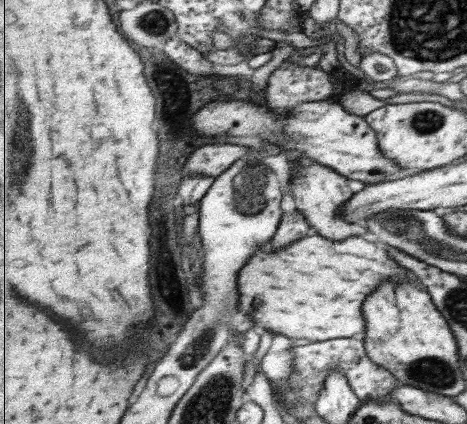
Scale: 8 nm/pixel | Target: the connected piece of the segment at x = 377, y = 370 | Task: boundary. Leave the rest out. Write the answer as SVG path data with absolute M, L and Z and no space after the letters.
M340 338L323 342L303 342L293 347L293 354L294 369L287 385L303 403L317 403L327 377L333 371L341 371L346 375L350 387L362 402L380 401L388 395L393 395L393 391L400 384L399 379L391 371L370 360L364 339Z

